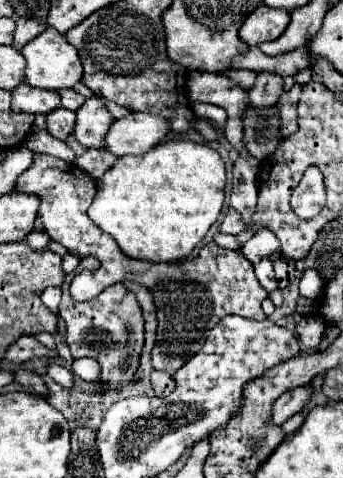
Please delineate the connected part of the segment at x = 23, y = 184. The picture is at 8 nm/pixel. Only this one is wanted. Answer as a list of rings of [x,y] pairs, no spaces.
[[[34,155],[34,163],[26,173],[22,173],[16,181],[16,191],[30,193],[40,197],[38,217],[42,219],[42,227],[52,241],[64,245],[70,253],[84,257],[94,255],[100,259],[100,269],[90,273],[78,273],[70,285],[70,295],[74,301],[90,301],[98,297],[106,287],[118,281],[138,281],[146,285],[156,303],[158,311],[158,335],[156,345],[152,349],[152,367],[158,371],[174,373],[184,367],[206,341],[208,331],[226,317],[240,315],[246,319],[262,321],[264,311],[260,303],[268,297],[268,291],[260,287],[252,263],[242,255],[242,251],[232,251],[216,245],[214,241],[206,243],[200,253],[182,263],[146,263],[126,257],[114,239],[108,233],[102,233],[98,225],[88,217],[88,207],[96,195],[96,181],[80,171],[74,163],[64,163],[62,159],[50,155]]]

